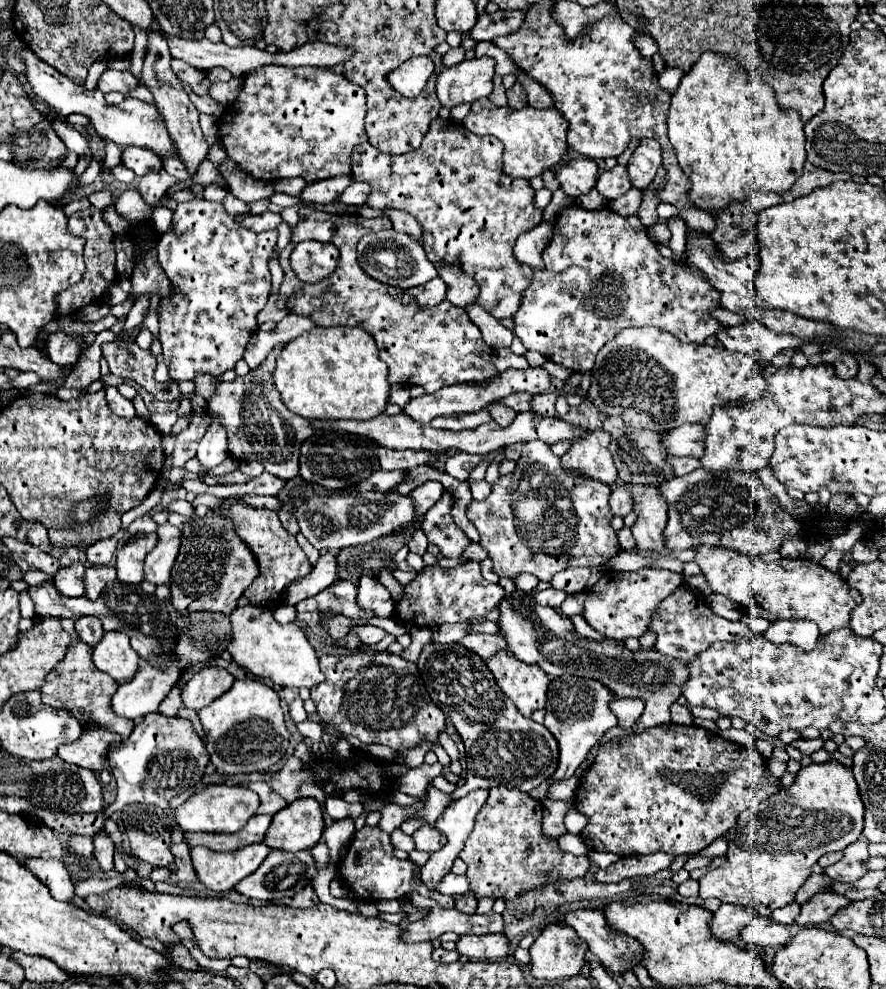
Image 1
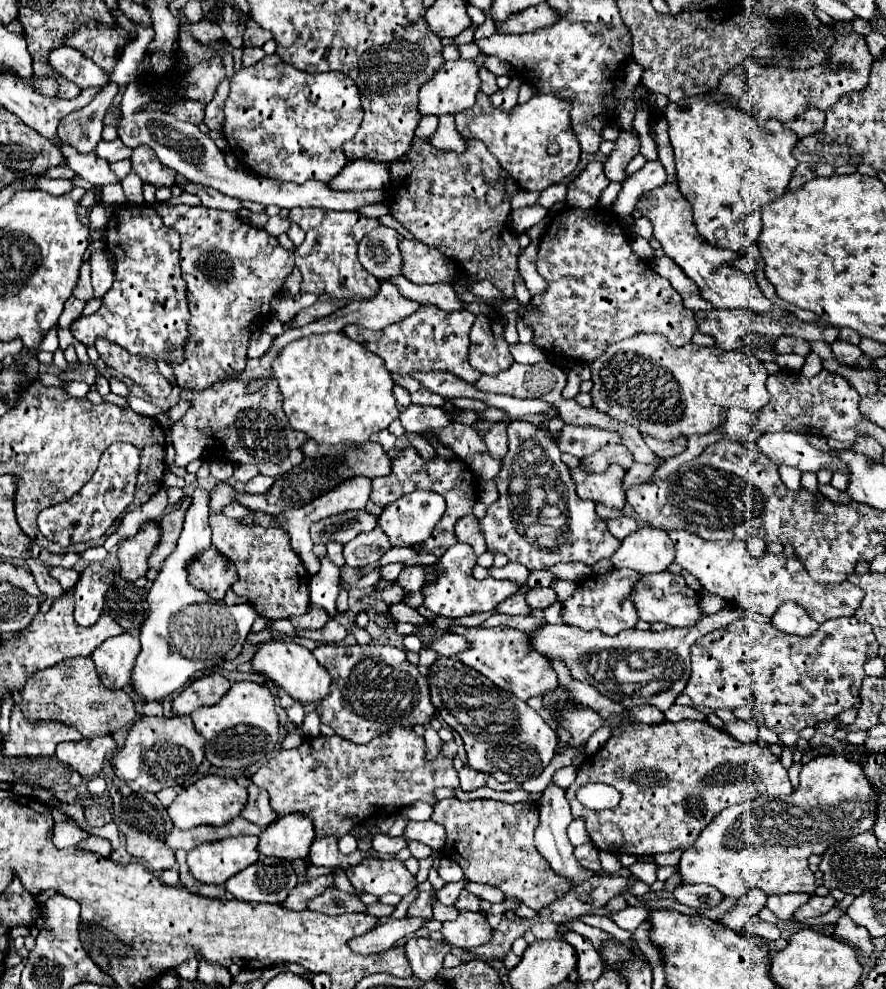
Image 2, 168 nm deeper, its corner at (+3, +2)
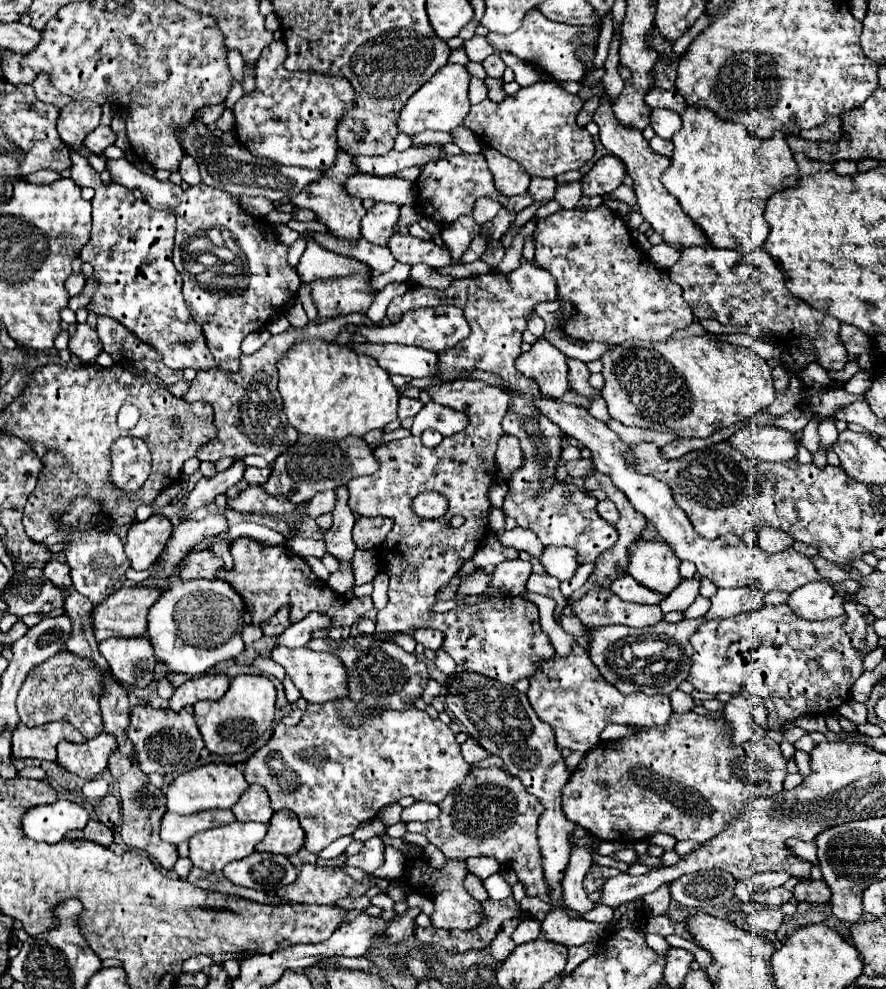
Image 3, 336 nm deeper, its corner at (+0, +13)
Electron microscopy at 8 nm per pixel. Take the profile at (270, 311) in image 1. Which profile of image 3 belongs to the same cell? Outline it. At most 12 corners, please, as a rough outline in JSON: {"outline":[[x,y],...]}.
{"outline":[[302,283],[298,298],[310,321],[318,317],[309,283]]}

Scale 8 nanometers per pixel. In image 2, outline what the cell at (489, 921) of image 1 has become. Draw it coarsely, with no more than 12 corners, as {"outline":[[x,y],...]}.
{"outline":[[390,919],[350,941],[362,955],[380,953],[418,931],[426,919]]}

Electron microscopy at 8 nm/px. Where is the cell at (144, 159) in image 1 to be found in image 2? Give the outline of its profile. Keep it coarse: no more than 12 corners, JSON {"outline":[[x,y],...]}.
{"outline":[[120,139],[100,141],[96,153],[108,163],[132,157]]}

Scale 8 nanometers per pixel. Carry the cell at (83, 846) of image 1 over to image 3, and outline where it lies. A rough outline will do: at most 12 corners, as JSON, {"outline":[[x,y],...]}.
{"outline":[[59,798],[29,808],[29,838],[55,844],[83,828],[89,812]]}

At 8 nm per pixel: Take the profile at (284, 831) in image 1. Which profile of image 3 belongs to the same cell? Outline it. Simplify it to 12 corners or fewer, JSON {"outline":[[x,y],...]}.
{"outline":[[279,810],[257,852],[293,856],[305,834],[293,812]]}

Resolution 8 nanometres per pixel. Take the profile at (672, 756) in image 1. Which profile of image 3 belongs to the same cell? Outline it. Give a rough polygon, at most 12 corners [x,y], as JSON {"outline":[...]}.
{"outline":[[723,718],[601,742],[563,788],[599,840],[711,840],[787,760]]}

